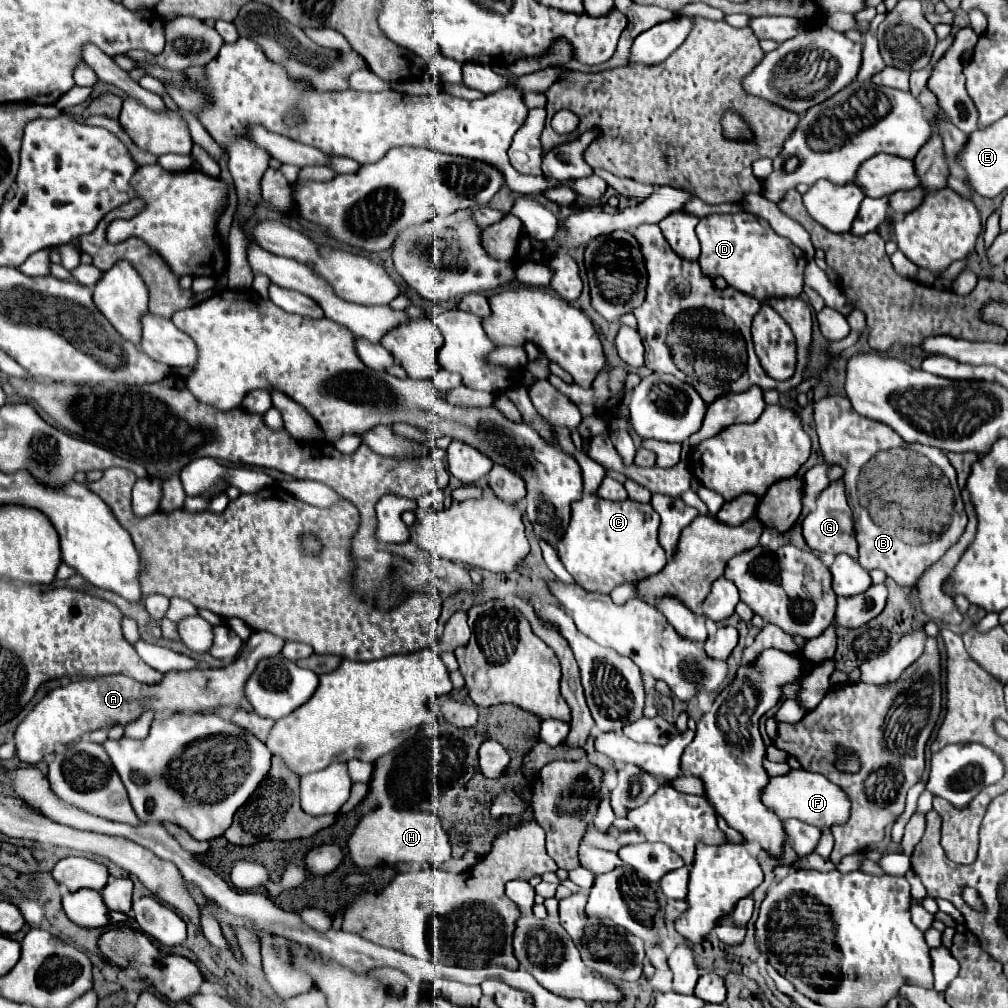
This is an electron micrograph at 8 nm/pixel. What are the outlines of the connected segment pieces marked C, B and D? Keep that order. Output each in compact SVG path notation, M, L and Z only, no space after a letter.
M554 426L554 430L560 448L572 454L580 464L582 480L584 480L584 492L582 492L584 498L572 502L570 526L562 542L556 546L556 552L564 562L566 570L584 590L604 592L604 594L610 594L616 586L624 582L644 580L648 576L658 574L668 562L664 548L658 544L658 526L660 526L658 512L652 508L652 504L642 504L630 498L622 502L600 500L596 492L608 470L600 468L600 464L596 464L596 460L592 460L588 454L576 450L568 428Z
M846 396L822 398L812 402L812 408L824 462L844 468L842 480L854 512L854 530L860 544L858 562L868 570L884 570L900 586L914 588L930 564L940 560L964 532L964 528L950 528L954 516L952 492L958 492L956 470L938 448L918 444L912 446L914 450L904 448L906 442L892 428L856 414Z
M740 212L740 214L710 214L700 218L698 226L696 226L696 234L700 238L702 244L702 254L700 254L700 266L702 270L712 276L712 278L726 278L726 282L732 288L738 288L740 292L746 292L754 298L758 298L760 302L772 298L772 296L800 296L802 294L802 282L800 276L804 274L804 266L806 260L800 252L800 248L796 248L788 238L778 236L770 224L764 218L752 216L748 212Z

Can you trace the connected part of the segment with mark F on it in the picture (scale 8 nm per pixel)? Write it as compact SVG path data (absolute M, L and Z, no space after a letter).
M790 770L784 776L772 778L762 792L762 802L770 810L774 810L782 820L796 818L820 830L832 828L834 824L844 824L850 816L850 800L846 792L840 786L826 780L826 776L808 770Z

